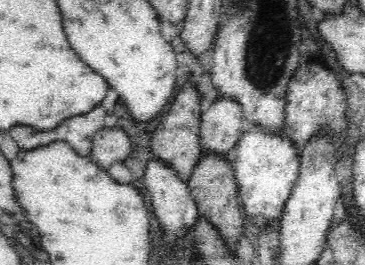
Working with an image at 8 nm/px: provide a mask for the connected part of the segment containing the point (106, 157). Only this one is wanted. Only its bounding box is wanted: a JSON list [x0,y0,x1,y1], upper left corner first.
[91,126,131,171]

